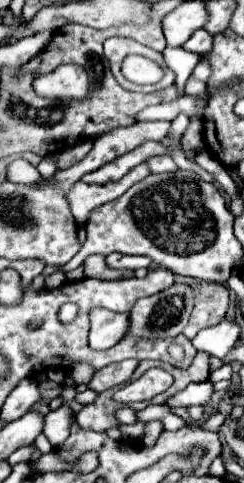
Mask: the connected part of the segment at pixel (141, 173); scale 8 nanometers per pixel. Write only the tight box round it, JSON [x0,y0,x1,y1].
[68,162,150,226]

